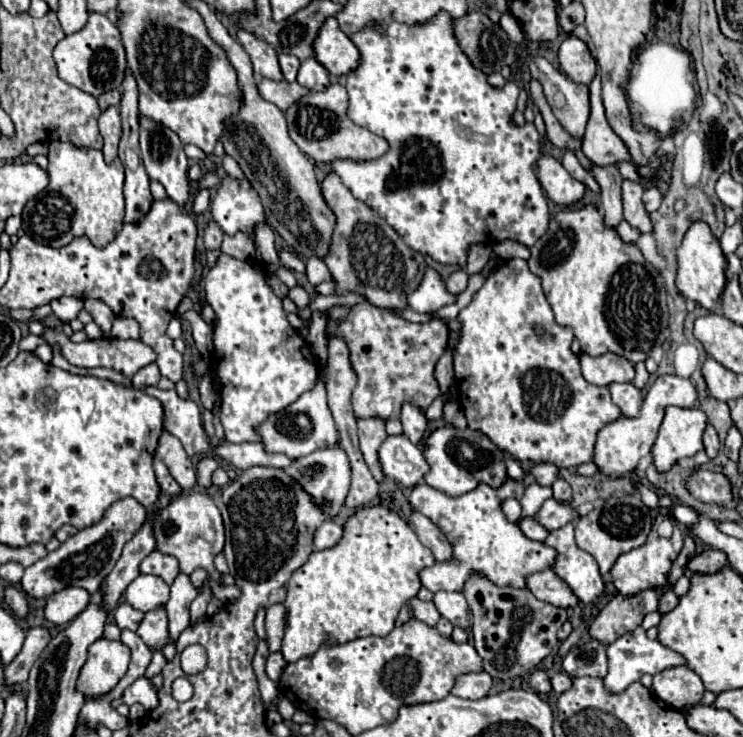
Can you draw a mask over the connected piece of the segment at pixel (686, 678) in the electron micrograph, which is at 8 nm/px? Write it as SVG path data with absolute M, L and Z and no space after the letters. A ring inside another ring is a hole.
M674 666L656 674L652 690L660 700L678 710L700 702L704 696L704 684L700 676L686 666Z

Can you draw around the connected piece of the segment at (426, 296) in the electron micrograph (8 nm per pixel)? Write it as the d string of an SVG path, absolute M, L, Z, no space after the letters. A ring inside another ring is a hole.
M432 268L426 270L422 284L412 294L408 294L408 306L416 312L436 312L440 306L450 304L454 300L456 296L446 290L442 278Z

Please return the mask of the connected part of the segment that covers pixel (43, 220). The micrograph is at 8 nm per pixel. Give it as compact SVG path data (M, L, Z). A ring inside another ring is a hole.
M50 142L48 160L50 184L24 208L22 230L38 244L52 248L62 248L78 236L88 236L96 248L110 244L124 224L124 166L120 158L106 164L100 150Z

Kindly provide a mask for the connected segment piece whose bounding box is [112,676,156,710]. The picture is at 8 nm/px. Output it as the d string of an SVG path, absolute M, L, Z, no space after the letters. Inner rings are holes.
M140 676L132 686L124 690L118 700L112 700L112 708L118 708L120 704L132 706L134 702L140 702L146 710L152 710L152 706L156 706L156 690L148 676Z

